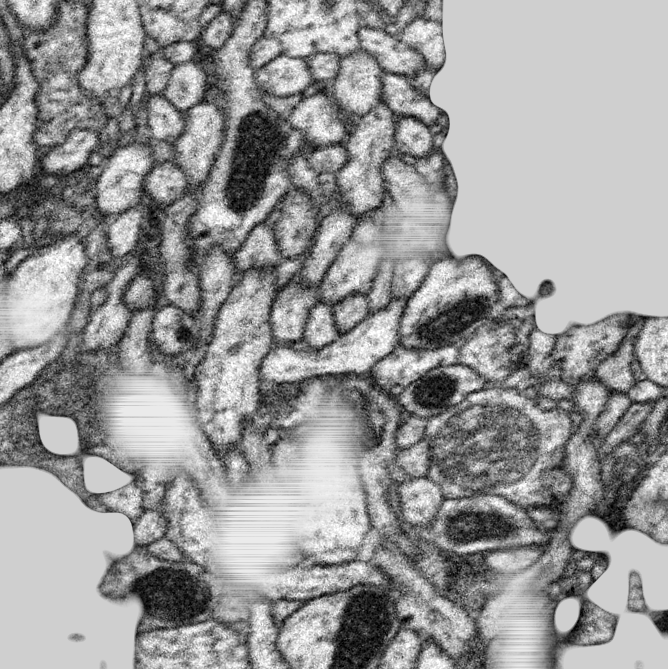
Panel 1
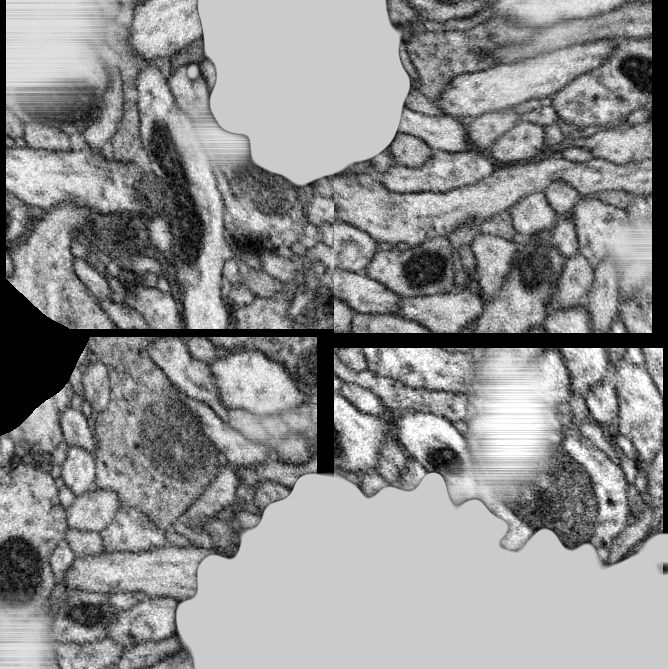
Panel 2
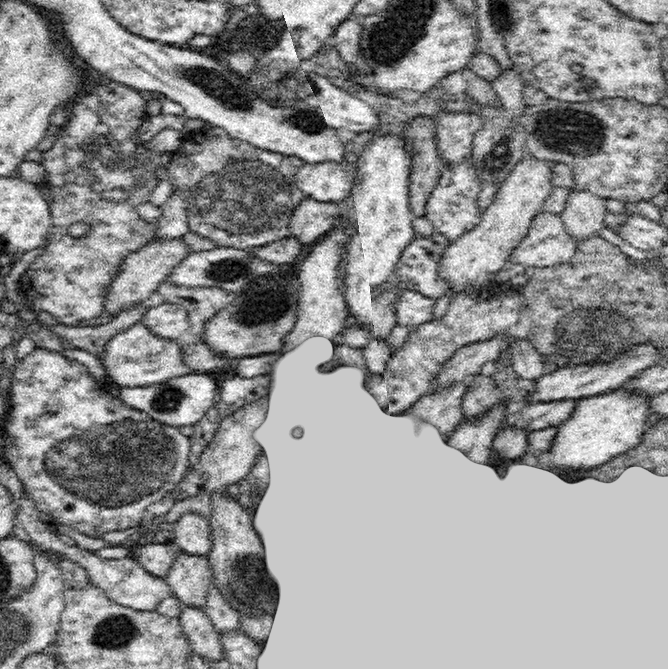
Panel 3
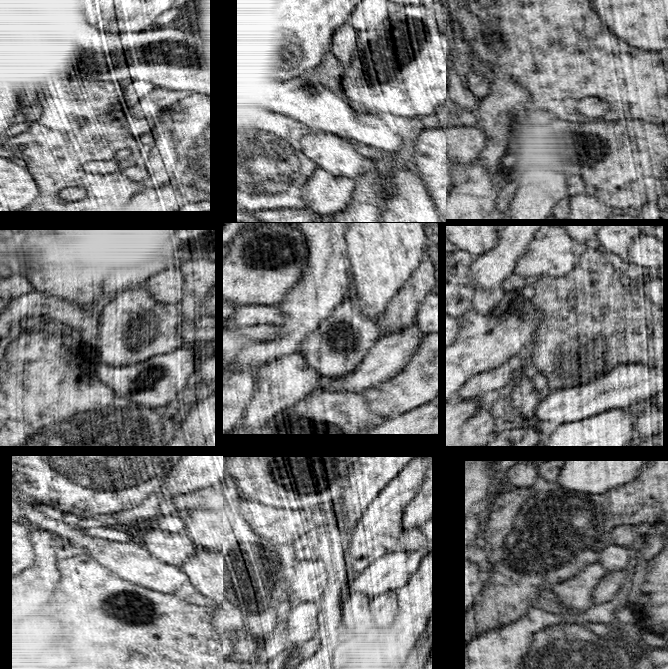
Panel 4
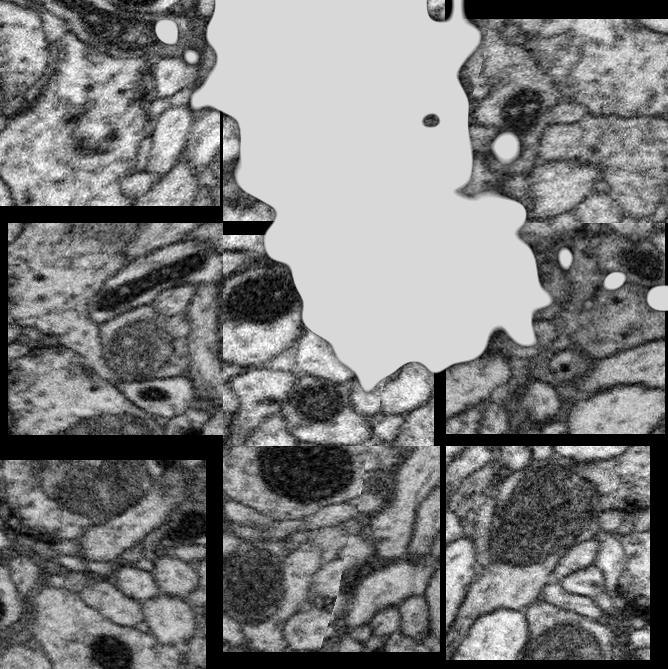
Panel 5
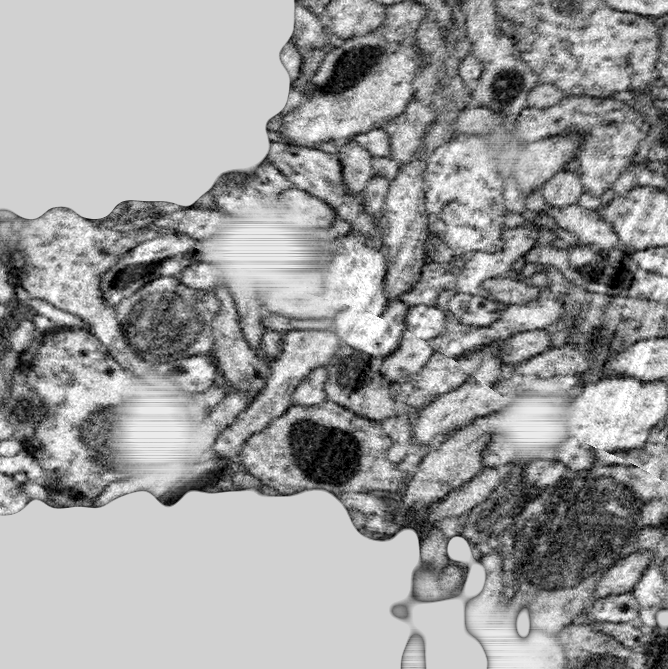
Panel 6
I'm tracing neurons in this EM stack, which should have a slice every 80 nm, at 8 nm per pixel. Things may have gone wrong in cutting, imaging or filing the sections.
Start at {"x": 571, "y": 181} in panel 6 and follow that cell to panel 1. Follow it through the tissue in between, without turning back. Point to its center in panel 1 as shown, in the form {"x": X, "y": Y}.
{"x": 121, "y": 495}

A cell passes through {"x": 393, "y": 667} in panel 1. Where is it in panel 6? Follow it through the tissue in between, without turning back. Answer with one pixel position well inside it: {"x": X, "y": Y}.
{"x": 353, "y": 15}

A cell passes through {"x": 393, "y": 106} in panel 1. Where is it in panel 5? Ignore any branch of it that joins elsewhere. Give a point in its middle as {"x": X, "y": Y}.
{"x": 171, "y": 621}

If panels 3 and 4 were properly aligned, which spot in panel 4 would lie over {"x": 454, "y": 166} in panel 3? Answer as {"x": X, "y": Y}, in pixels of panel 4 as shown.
{"x": 465, "y": 180}

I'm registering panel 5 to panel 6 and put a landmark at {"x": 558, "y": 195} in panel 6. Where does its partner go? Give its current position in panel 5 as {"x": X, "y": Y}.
{"x": 592, "y": 210}

